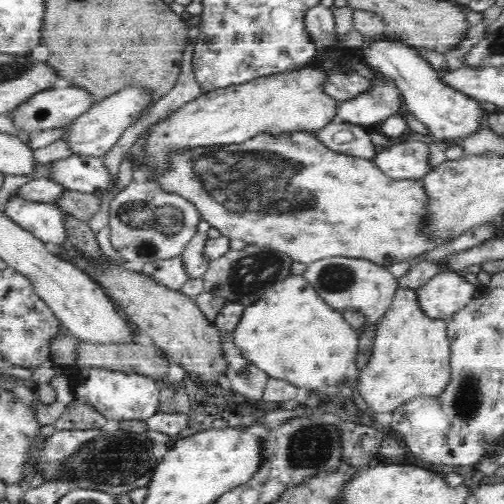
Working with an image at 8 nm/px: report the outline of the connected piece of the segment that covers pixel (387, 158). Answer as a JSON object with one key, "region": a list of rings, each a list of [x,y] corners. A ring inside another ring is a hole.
{"region":[[[397,141],[379,152],[373,161],[398,181],[421,181],[435,167],[430,159],[429,143],[424,141]]]}

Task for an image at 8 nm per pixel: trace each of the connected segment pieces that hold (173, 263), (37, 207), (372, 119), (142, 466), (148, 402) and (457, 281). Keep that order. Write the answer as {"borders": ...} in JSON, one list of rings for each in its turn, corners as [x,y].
{"borders":[[[[176,254],[172,258],[160,259],[145,264],[142,270],[154,276],[156,281],[163,282],[174,289],[180,289],[186,280],[190,278],[184,261],[183,254]]],[[[15,192],[6,200],[5,214],[45,243],[60,245],[67,240],[62,227],[64,214],[55,203],[31,200]]],[[[383,79],[368,94],[342,101],[337,116],[344,123],[365,129],[375,127],[396,114],[401,103],[400,95],[390,80]]],[[[99,428],[89,429],[55,429],[52,434],[36,434],[29,438],[28,448],[25,452],[25,463],[21,466],[21,476],[36,478],[40,476],[44,482],[68,482],[71,486],[88,487],[94,490],[108,491],[108,494],[124,494],[124,491],[136,490],[137,487],[148,487],[152,482],[153,471],[158,462],[154,458],[154,443],[148,433],[134,433],[130,430],[117,429],[104,431]]],[[[96,367],[77,369],[78,374],[82,376],[82,384],[72,387],[76,401],[94,409],[106,420],[136,419],[146,421],[161,410],[163,388],[151,378],[136,373],[120,373],[115,370]]],[[[442,271],[429,278],[417,293],[426,314],[431,318],[447,318],[474,300],[475,284],[471,284],[460,271]]]]}

